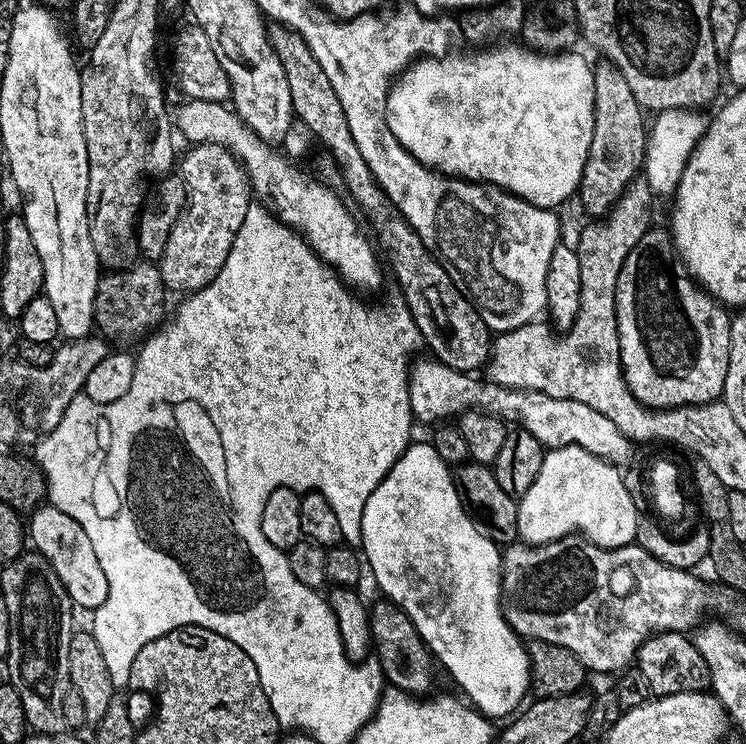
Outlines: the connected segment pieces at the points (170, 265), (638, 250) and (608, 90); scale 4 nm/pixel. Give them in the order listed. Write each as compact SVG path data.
M205 142L189 148L192 149L178 160L188 202L170 230L166 250L158 262L164 288L179 294L197 292L214 282L234 246L234 238L238 238L238 230L242 230L242 222L246 222L246 210L254 203L252 183L244 173L244 165L229 148Z
M650 230L642 234L638 246L630 250L622 270L618 274L618 286L616 287L616 325L618 326L618 346L620 347L620 365L624 371L626 386L638 398L638 402L645 404L647 408L681 408L682 406L694 406L695 404L710 404L719 401L724 394L726 386L726 370L730 366L730 312L721 304L715 296L708 295L692 278L691 272L680 258L676 245L673 244L671 235L667 231L656 232Z
M600 60L593 65L595 94L595 124L583 167L580 185L577 188L578 201L592 218L602 218L616 204L626 186L643 169L647 148L647 123L644 124L644 110L640 107L634 92L627 85L626 78L612 63Z

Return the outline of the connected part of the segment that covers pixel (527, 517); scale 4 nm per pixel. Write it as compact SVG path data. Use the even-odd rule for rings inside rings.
M578 446L545 451L534 486L518 500L519 539L525 544L545 544L579 534L600 548L621 548L635 541L640 521L621 469Z

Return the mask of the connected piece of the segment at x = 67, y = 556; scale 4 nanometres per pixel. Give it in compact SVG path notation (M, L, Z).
M51 506L35 509L30 519L26 524L26 532L30 537L31 547L44 556L46 562L50 562L73 605L77 609L88 608L87 610L102 606L108 593L106 573L98 562L98 554L94 554L94 545L90 543L86 530L82 530L82 526L78 526L78 522L70 518L70 514L62 514L62 510Z

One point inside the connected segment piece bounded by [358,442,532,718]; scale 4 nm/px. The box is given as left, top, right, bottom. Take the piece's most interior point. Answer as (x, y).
(424, 550)

